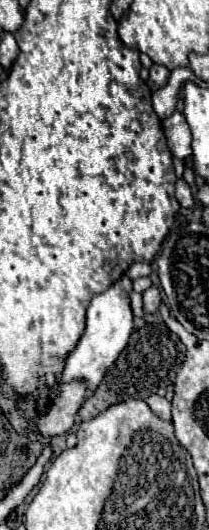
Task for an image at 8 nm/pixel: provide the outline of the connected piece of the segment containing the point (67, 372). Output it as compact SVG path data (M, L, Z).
M124 274L106 292L96 294L92 298L88 312L86 312L86 330L84 330L76 350L66 358L66 368L64 368L64 374L60 376L60 384L84 378L88 382L88 388L96 390L96 386L102 382L106 370L112 366L112 362L124 350L124 346L128 344L128 338L132 334L134 324L132 324L130 292L132 292L132 280Z

